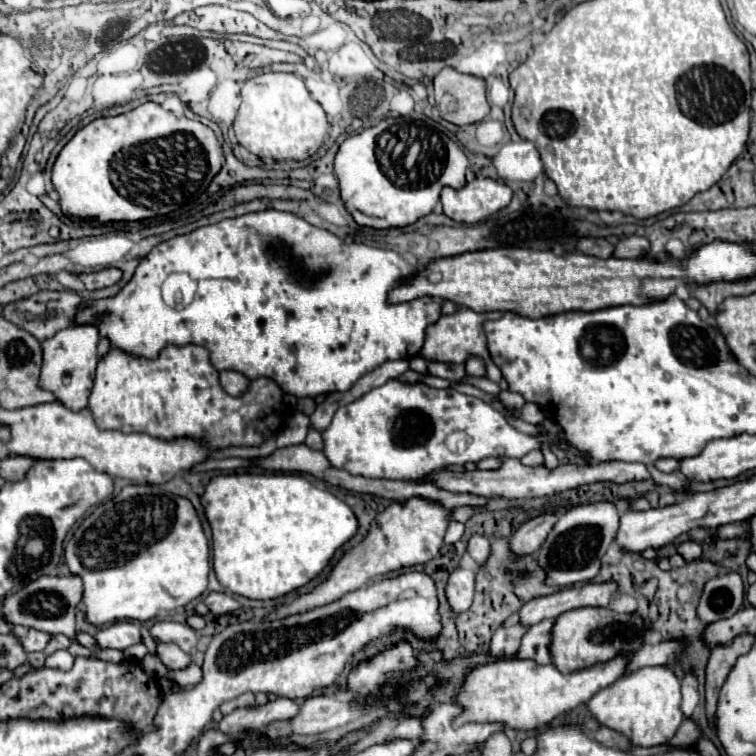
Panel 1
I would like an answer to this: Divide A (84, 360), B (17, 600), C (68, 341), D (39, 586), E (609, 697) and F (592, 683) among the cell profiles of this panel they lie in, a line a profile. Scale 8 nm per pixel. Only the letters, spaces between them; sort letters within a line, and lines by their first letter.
A C
B D
E
F

